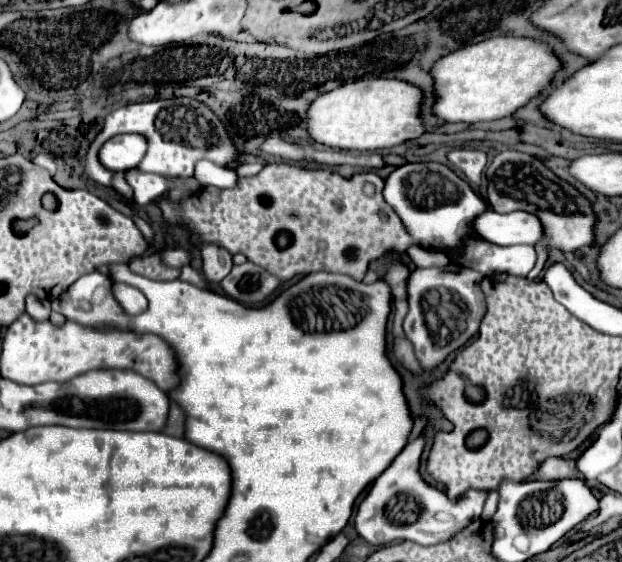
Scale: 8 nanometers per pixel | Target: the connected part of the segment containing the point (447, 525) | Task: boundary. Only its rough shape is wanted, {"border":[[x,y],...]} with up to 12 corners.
{"border":[[422,432],[376,478],[354,528],[382,546],[450,540],[486,492],[452,500],[418,472]]}

